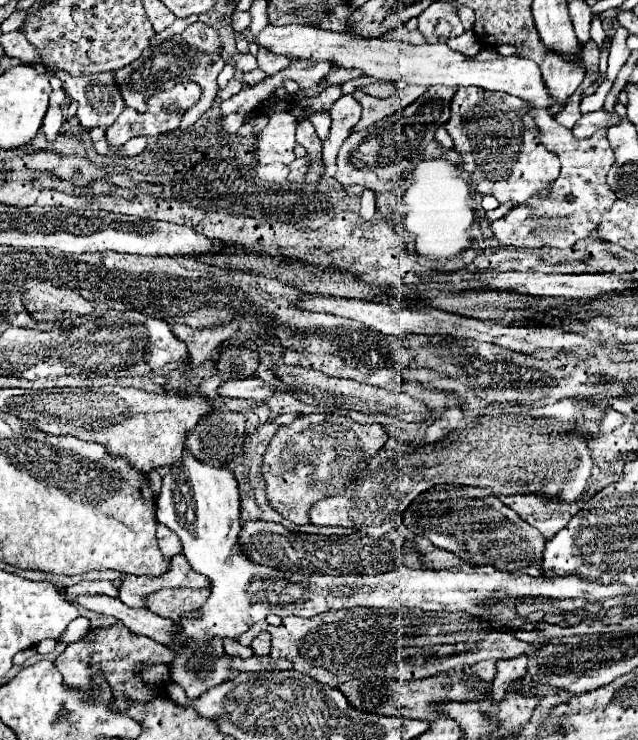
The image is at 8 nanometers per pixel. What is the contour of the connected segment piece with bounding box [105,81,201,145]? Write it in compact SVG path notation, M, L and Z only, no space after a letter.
M183 81L183 83L177 83L173 89L167 89L167 91L159 91L159 93L153 93L149 99L147 99L147 111L145 113L139 113L135 111L133 107L127 107L119 117L117 121L107 129L107 141L109 145L123 145L127 143L131 137L137 137L137 135L145 135L145 137L153 137L153 135L161 135L165 131L173 131L179 127L181 123L181 117L187 109L191 109L201 97L201 87L193 81Z

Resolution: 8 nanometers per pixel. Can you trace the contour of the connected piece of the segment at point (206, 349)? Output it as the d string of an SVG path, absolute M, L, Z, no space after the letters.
M235 319L203 329L193 329L179 323L171 325L173 333L177 333L177 337L181 337L189 345L189 361L193 361L193 367L201 365L223 341L227 341L237 331L237 327L239 323Z

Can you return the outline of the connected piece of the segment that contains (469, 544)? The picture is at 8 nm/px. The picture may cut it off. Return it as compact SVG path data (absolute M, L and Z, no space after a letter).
M445 485L421 493L403 513L405 527L419 537L429 539L435 547L461 557L471 565L491 565L499 571L519 571L541 565L547 539L543 533L525 523L499 497L485 495L479 487Z

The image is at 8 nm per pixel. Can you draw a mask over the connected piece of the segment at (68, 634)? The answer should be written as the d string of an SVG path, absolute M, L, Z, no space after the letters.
M77 617L75 621L69 623L69 627L65 629L65 633L61 635L59 643L63 645L71 645L71 643L77 643L77 641L85 641L91 633L91 621L87 617Z

